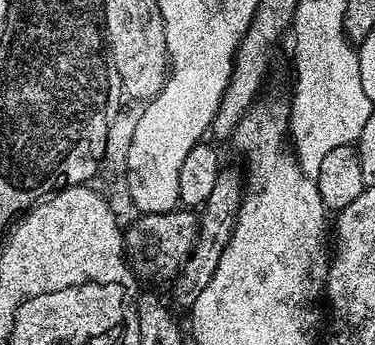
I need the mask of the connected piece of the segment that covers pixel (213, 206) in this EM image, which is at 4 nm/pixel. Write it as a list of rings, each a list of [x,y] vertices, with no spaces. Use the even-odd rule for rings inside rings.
[[[228,166],[221,169],[218,173],[218,182],[214,184],[214,190],[210,192],[210,197],[206,197],[203,207],[199,208],[198,241],[188,254],[183,269],[176,274],[171,284],[173,287],[170,299],[177,308],[190,309],[194,301],[198,301],[198,293],[202,293],[202,289],[210,285],[210,277],[214,277],[214,269],[218,269],[218,261],[222,261],[222,253],[226,253],[226,245],[230,245],[230,237],[234,233],[234,225],[240,212],[240,203],[244,200],[244,179],[241,172],[237,171]]]

